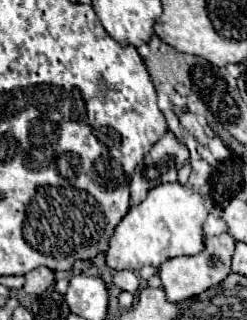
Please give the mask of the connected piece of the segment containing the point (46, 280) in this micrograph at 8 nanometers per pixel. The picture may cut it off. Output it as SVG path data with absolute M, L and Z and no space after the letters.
M37 267L33 271L29 271L25 275L25 285L23 289L27 293L33 293L33 295L41 295L43 291L47 291L49 287L53 285L53 271L47 269L47 267Z

